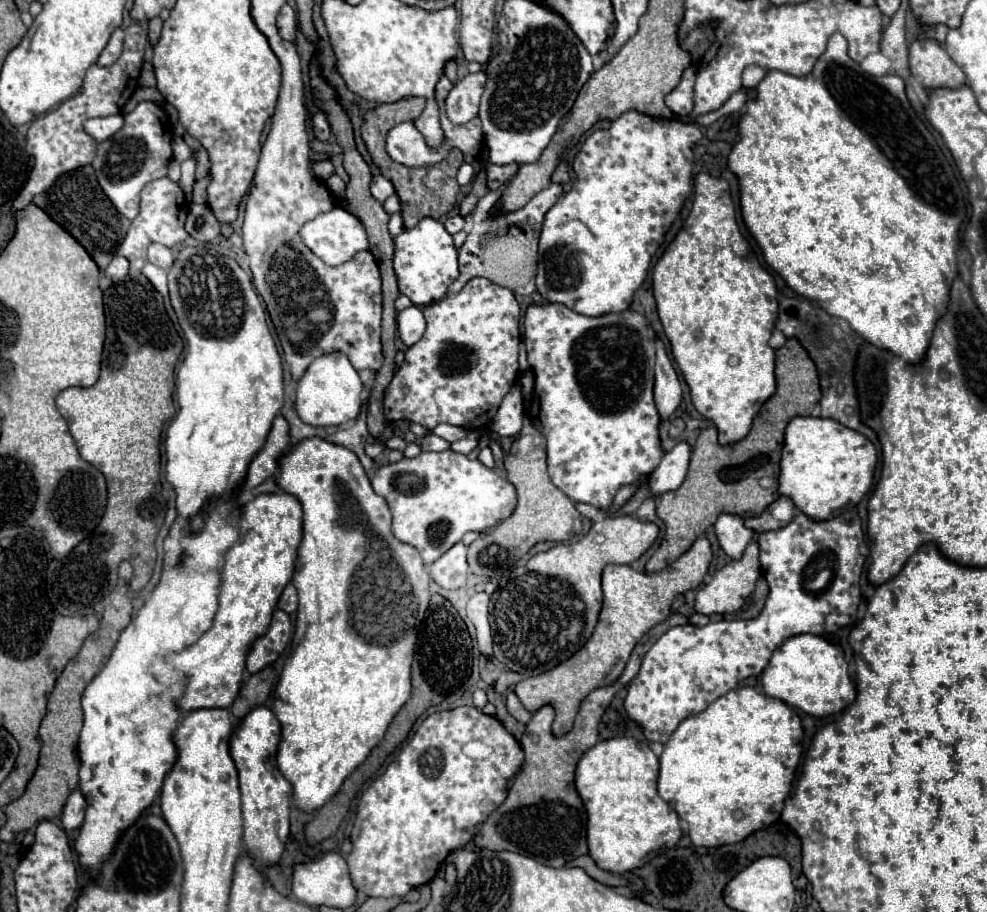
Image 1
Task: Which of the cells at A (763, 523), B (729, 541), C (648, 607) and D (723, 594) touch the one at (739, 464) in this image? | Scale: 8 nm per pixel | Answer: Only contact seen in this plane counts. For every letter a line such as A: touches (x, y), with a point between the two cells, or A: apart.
A: touches (754, 517)
B: touches (727, 513)
C: touches (676, 558)
D: apart

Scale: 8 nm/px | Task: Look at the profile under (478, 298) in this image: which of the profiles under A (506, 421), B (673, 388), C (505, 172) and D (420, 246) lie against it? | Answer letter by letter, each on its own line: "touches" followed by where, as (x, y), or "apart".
A: touches (499, 404)
B: apart
C: apart
D: touches (434, 301)

